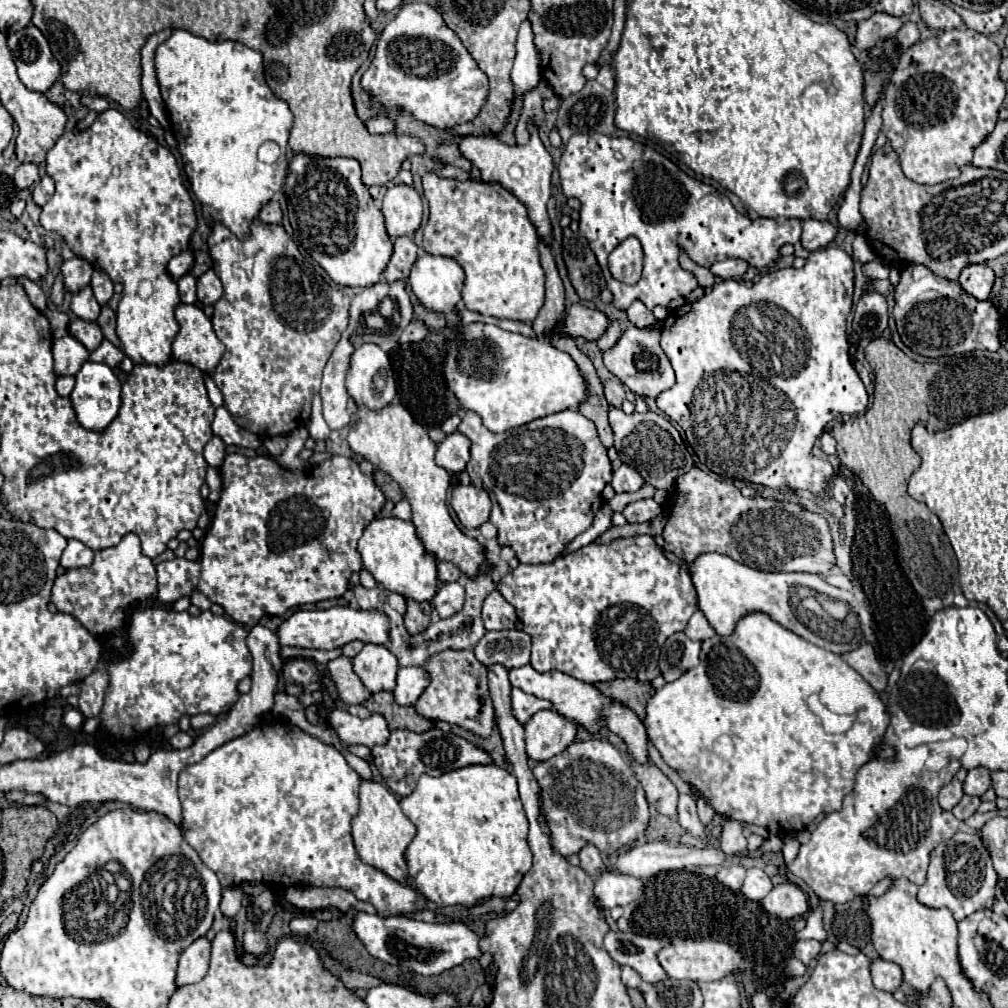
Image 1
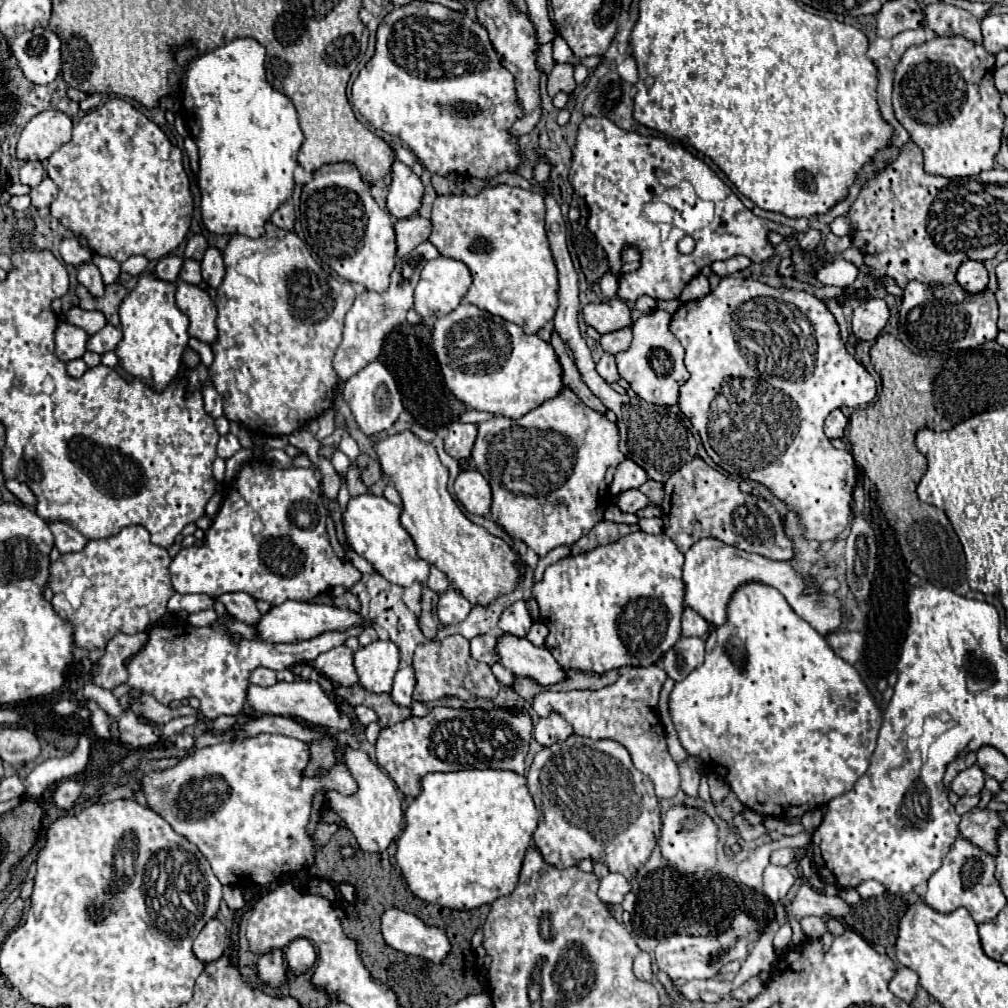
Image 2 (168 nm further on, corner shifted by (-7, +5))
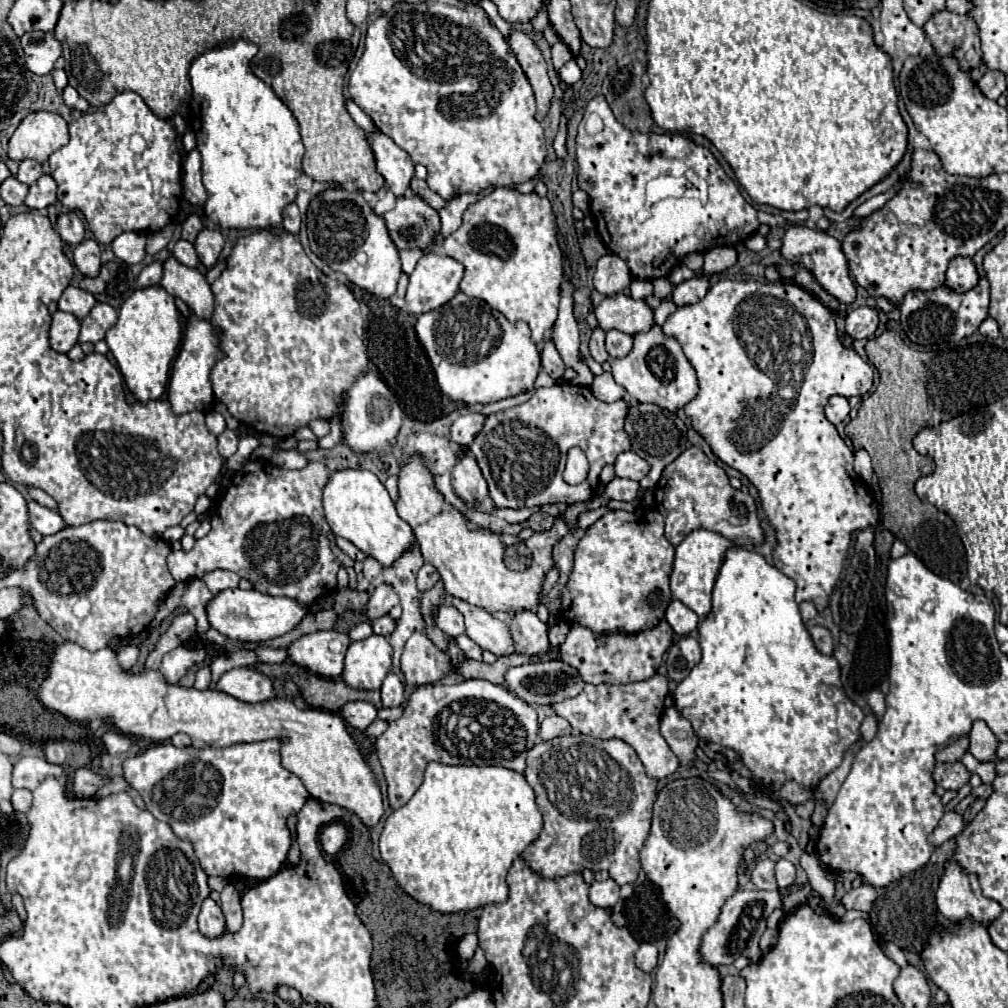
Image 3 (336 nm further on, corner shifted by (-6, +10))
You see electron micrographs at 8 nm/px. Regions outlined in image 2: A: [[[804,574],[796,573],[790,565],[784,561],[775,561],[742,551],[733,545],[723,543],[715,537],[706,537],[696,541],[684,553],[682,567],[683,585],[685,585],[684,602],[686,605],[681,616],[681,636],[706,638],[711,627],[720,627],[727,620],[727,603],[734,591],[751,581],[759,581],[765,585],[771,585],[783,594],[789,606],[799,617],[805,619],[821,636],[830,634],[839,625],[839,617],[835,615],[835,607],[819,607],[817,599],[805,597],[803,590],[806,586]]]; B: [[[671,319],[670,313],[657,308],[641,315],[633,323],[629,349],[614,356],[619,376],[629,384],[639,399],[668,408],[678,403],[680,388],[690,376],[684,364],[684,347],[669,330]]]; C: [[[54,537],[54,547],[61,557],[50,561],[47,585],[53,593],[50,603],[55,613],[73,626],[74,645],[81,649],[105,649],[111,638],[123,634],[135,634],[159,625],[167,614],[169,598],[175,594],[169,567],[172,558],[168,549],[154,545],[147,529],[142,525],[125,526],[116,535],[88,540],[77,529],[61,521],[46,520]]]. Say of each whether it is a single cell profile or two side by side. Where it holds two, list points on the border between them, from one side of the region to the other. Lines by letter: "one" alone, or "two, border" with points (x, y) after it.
A: two, border (686, 607), (689, 606), (695, 610), (711, 626)
B: one
C: two, border (87, 539), (86, 543), (78, 551), (63, 552), (61, 554)

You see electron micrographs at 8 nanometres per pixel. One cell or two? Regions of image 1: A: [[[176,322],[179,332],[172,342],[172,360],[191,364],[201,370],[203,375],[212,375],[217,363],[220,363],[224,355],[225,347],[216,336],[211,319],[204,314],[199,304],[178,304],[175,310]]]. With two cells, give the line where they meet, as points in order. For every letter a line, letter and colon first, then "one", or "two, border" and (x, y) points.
A: one

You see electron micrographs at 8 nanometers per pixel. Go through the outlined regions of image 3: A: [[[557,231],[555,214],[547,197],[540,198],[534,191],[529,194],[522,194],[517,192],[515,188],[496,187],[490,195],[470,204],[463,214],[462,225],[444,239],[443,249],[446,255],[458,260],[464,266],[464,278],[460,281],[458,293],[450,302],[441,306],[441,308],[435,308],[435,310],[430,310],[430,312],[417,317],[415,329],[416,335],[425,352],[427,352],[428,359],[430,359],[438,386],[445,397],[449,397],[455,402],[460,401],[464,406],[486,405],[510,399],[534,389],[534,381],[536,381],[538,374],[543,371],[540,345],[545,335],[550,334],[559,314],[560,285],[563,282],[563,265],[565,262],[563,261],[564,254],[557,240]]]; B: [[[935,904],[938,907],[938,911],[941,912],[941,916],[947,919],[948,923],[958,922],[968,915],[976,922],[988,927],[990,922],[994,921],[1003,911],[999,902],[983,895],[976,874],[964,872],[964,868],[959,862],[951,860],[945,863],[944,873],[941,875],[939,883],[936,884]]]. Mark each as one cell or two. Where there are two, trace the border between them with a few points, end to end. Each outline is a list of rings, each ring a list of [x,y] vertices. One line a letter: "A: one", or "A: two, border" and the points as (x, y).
A: two, border (459, 291), (483, 299), (510, 321), (522, 320), (529, 328), (531, 338), (539, 346)
B: one

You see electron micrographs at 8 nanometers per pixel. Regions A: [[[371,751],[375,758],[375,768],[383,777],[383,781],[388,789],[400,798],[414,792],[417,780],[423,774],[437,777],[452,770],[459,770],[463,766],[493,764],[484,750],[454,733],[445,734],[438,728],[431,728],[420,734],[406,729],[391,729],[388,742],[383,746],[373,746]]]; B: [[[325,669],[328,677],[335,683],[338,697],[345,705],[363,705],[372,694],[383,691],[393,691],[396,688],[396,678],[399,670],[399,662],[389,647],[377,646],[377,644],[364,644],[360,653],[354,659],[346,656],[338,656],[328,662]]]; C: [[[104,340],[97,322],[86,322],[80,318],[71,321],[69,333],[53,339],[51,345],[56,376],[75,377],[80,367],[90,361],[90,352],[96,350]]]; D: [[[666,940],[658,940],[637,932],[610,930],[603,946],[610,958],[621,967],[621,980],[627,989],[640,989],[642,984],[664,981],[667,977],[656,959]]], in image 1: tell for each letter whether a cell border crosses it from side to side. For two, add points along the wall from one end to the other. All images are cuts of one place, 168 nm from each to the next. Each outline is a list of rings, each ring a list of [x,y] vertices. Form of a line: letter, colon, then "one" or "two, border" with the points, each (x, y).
A: one
B: two, border (352, 659), (353, 671), (363, 685), (372, 693)
C: two, border (69, 332), (79, 341), (89, 352)
D: two, border (621, 967), (623, 965), (631, 967), (639, 975), (643, 983)

